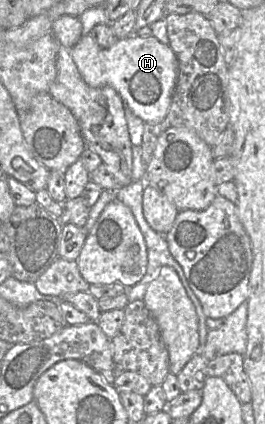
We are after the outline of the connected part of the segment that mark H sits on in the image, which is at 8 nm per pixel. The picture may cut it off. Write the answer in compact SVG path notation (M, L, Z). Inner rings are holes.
M83 35L71 48L71 55L85 83L93 88L110 86L121 96L125 107L146 124L157 124L167 115L178 75L178 61L169 45L154 36L129 36L118 39L110 48L102 48L90 35Z

